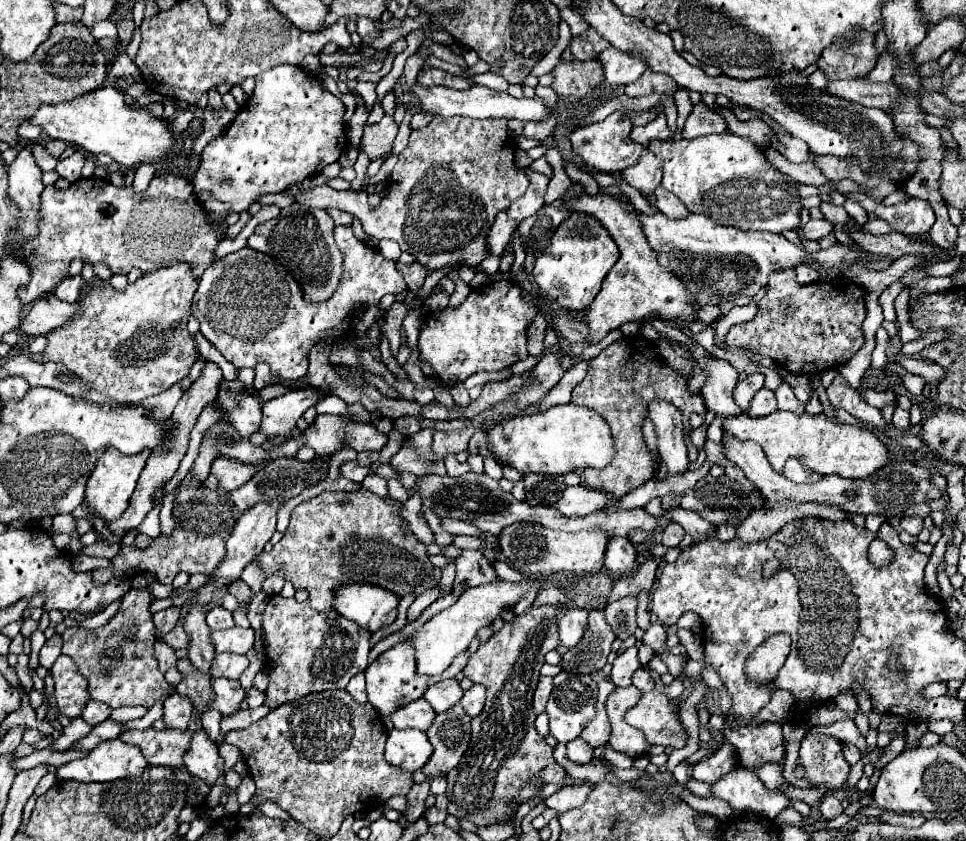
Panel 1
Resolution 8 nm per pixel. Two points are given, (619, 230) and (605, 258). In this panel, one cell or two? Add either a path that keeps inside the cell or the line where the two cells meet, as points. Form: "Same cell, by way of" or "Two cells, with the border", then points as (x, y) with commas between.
Two cells, with the border (595, 217), (602, 224), (602, 227), (606, 228), (606, 231), (608, 231), (619, 249), (619, 259), (610, 269), (607, 277), (602, 281), (601, 286)

